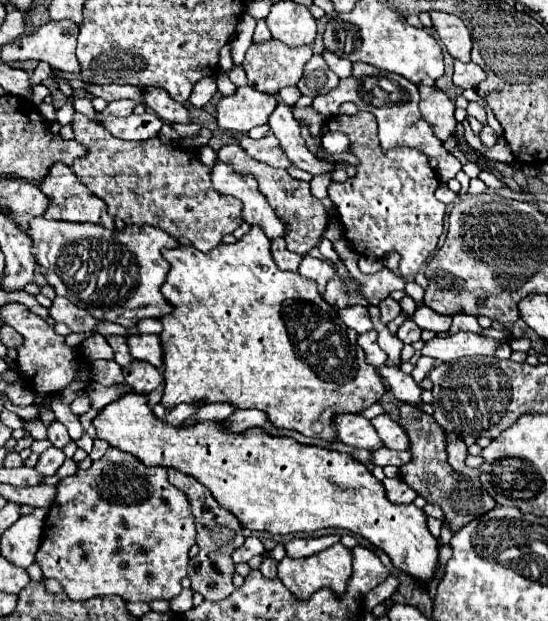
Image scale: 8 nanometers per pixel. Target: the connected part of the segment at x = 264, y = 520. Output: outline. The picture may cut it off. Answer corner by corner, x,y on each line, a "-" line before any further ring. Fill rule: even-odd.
125,394
119,400
105,406
93,420
97,428
97,438
109,442
133,454
145,466
165,466
175,468
183,474
193,476
201,482
213,498
229,510
237,520
249,530
267,530
271,534
291,534
291,532
315,532
321,528
345,528
363,538
373,546
387,552
397,570
409,572
419,582
429,582
437,568
437,540
427,530
427,516
415,504
393,504
385,496
383,484
353,456
323,450
319,446
303,446
293,438
269,436
261,428
251,428
243,434
229,432
221,422
199,422
195,426
177,428
157,420
147,404
145,394

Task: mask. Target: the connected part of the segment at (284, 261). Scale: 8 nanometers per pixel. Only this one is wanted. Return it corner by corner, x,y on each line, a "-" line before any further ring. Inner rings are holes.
275,238
271,242
271,254
273,254
273,258
275,258
275,262
277,262
277,266
281,270
293,270
295,272
297,264
301,262
301,256
297,256
297,254
293,254
293,252
289,252
285,248
285,240
283,238

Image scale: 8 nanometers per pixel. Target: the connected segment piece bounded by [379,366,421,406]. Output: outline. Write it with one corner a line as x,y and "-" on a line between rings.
383,366
379,374
387,380
397,400
413,406
421,404
421,388
415,384
415,380
409,374
403,374
399,368
391,368
391,366

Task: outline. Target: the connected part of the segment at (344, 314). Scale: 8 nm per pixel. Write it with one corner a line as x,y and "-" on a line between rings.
349,306
349,308
343,308
343,310
339,310
339,316
341,316
341,320
345,320
345,324
349,328
357,330
359,334
369,332
373,328
371,318
369,318
369,310
365,306

